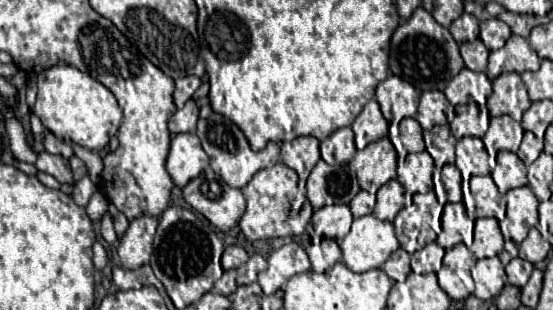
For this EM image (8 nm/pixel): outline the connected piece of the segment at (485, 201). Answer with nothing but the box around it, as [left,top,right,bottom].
[462,175,506,221]

